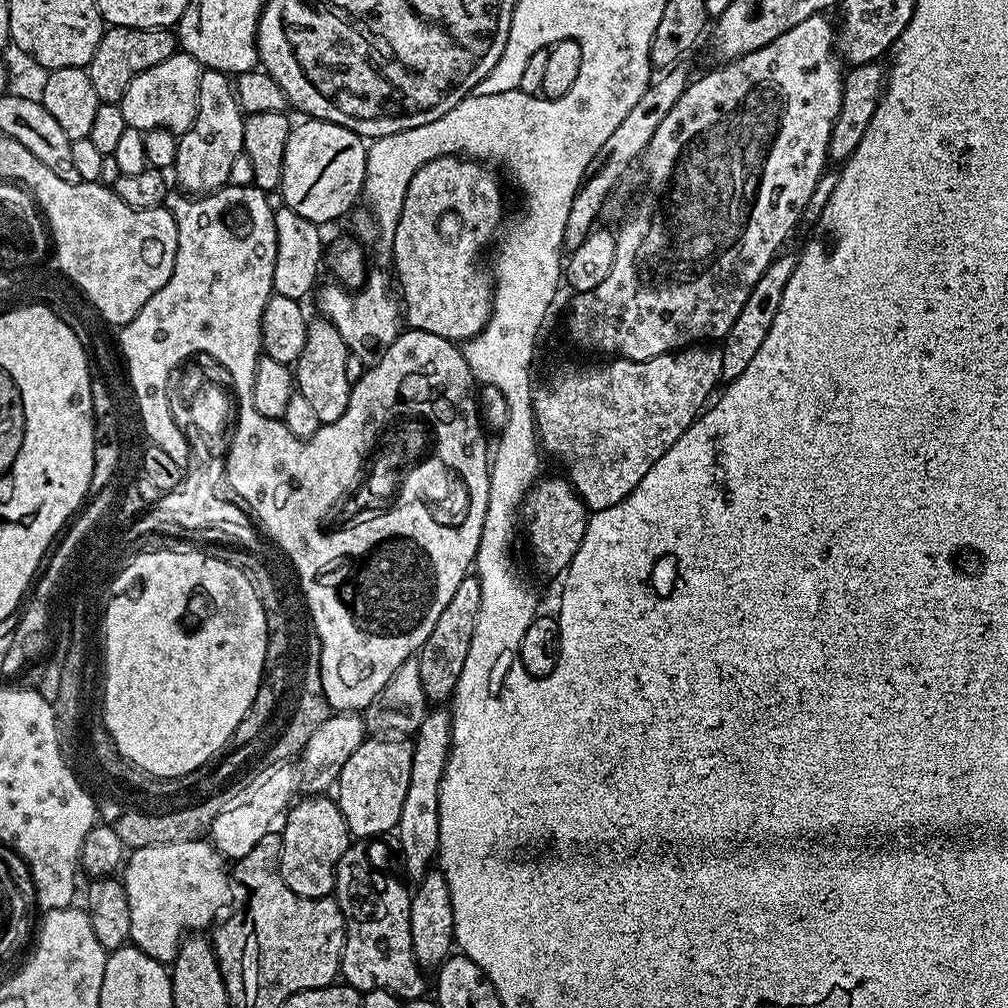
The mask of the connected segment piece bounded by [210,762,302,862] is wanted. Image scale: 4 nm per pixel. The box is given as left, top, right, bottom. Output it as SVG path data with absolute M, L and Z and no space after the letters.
M283 762L271 768L265 775L253 779L248 785L249 788L239 793L239 799L233 801L228 807L222 809L218 818L214 818L212 831L210 833L210 843L221 856L229 861L241 860L266 834L273 831L272 824L281 819L287 813L294 797L297 795L296 787L299 789L302 784L302 776L292 762Z

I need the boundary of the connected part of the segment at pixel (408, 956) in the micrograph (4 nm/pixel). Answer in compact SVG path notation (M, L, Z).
M350 846L342 854L336 867L334 898L344 915L344 953L340 959L340 976L343 983L357 988L361 994L370 990L385 988L400 997L401 1001L421 999L429 991L430 984L424 981L425 973L414 958L410 942L410 902L409 889L404 889L392 876L379 872L372 860L356 846Z

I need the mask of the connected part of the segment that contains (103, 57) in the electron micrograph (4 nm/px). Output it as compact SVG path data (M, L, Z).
M109 27L98 42L98 50L94 50L94 58L90 58L87 74L94 85L94 94L105 104L119 104L126 94L126 86L142 70L150 70L150 66L158 66L158 62L166 62L178 50L178 41L167 28L117 28Z

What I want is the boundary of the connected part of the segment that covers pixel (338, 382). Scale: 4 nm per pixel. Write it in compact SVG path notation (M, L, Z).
M323 318L309 319L306 330L306 346L302 348L302 354L295 362L294 379L296 391L300 392L302 398L306 398L306 403L318 413L321 424L338 422L338 418L342 418L342 413L346 411L346 402L350 402L354 380L351 375L348 377L348 360L350 361L350 353L346 342L342 342L342 334L338 334L338 330L334 330L331 322Z

